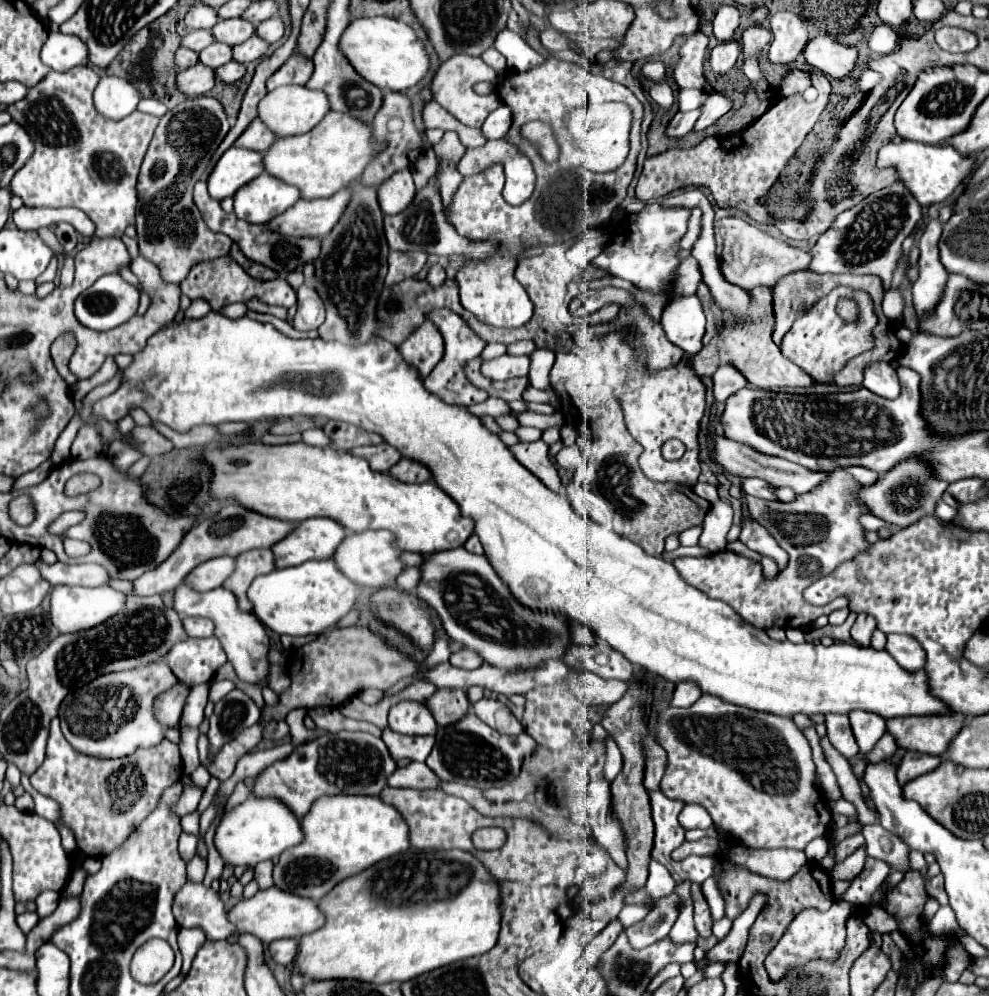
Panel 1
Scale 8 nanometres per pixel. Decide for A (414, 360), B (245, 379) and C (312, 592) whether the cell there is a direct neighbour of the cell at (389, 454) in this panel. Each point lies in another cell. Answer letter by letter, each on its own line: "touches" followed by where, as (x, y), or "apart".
A: apart
B: touches (394, 447)
C: apart

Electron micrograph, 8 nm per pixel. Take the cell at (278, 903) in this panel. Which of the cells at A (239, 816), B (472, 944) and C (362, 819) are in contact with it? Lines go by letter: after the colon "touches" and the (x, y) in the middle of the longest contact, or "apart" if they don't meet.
A: apart
B: touches (318, 927)
C: touches (295, 894)

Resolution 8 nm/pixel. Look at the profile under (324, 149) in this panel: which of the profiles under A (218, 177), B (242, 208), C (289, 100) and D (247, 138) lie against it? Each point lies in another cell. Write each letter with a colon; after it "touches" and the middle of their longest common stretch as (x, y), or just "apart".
A: touches (262, 163)
B: touches (285, 183)
C: touches (306, 131)
D: touches (269, 146)

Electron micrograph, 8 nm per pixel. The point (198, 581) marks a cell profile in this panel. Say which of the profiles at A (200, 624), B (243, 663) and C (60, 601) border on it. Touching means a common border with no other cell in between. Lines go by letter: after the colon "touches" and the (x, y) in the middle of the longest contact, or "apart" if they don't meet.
A: apart
B: touches (200, 591)
C: apart

